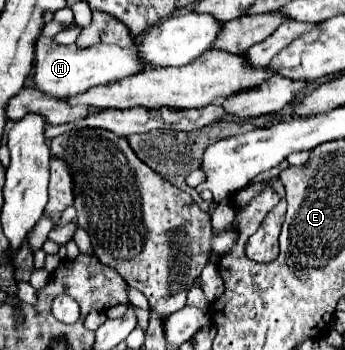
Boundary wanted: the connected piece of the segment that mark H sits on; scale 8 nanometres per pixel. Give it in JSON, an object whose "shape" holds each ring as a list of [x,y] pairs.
{"shape":[[[38,38],[36,42],[36,76],[34,86],[46,94],[66,98],[82,94],[92,86],[102,86],[108,82],[116,82],[120,78],[128,78],[146,70],[136,62],[136,48],[120,48],[108,44],[94,44],[90,48],[78,48],[76,44],[64,46],[56,44],[52,38]]]}

